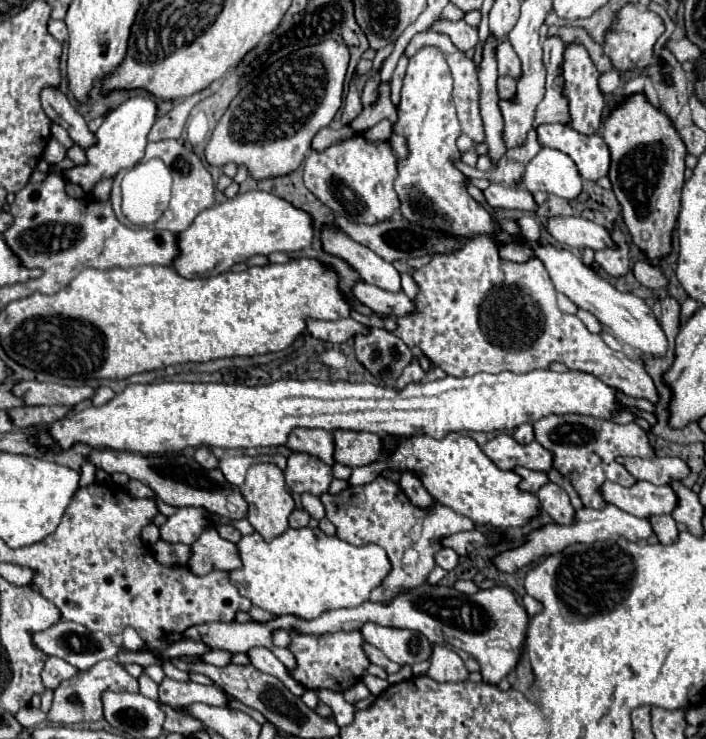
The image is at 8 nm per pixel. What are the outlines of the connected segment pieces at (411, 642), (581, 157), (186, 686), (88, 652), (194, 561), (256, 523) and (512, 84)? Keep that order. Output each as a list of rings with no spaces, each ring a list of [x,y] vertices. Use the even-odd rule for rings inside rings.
[[[366,623],[362,635],[366,643],[378,647],[390,661],[400,665],[414,665],[432,657],[432,643],[418,631]]]
[[[540,125],[538,141],[544,147],[558,149],[572,157],[582,179],[598,181],[608,175],[610,169],[610,151],[600,133],[582,135],[568,125]]]
[[[164,679],[160,683],[160,701],[170,707],[186,707],[190,703],[206,703],[216,707],[226,707],[232,697],[224,693],[218,685],[198,685],[192,681]]]
[[[60,621],[48,631],[34,633],[34,645],[46,655],[62,657],[82,671],[102,659],[114,659],[124,651],[124,647],[116,647],[108,635],[70,621]]]
[[[212,527],[212,529],[206,529],[192,545],[188,567],[196,575],[206,575],[216,569],[222,569],[222,571],[238,569],[242,567],[242,561],[238,557],[238,547],[222,539],[218,531]]]
[[[260,463],[260,465],[254,465],[252,471],[254,473],[248,479],[248,487],[240,489],[242,497],[248,503],[248,515],[246,517],[248,517],[250,525],[254,527],[254,531],[260,533],[264,541],[272,541],[274,537],[282,535],[288,529],[288,517],[294,511],[294,499],[292,499],[290,491],[286,489],[282,469],[278,469],[276,465]]]
[[[498,77],[498,91],[504,101],[514,101],[516,99],[516,79]]]

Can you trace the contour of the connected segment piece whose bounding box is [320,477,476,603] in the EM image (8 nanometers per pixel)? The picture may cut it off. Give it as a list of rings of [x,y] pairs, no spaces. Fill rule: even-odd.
[[[376,477],[368,485],[360,487],[346,487],[338,495],[324,493],[320,495],[322,505],[326,507],[326,517],[336,527],[336,537],[352,543],[352,545],[368,545],[376,543],[384,547],[388,553],[388,559],[392,563],[390,575],[370,593],[370,601],[390,603],[398,593],[404,593],[406,589],[416,589],[426,581],[430,571],[436,567],[434,553],[442,549],[442,539],[458,533],[458,531],[472,531],[476,525],[468,517],[454,513],[450,507],[434,501],[430,509],[418,509],[410,503],[410,499],[402,493],[400,485],[386,477]],[[406,549],[416,549],[420,553],[418,563],[406,565],[402,563],[402,555]]]

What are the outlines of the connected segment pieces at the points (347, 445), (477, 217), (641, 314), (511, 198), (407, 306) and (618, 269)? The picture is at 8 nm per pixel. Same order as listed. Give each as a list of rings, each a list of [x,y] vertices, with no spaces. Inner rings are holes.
[[[338,431],[334,433],[336,439],[336,451],[334,459],[336,463],[348,465],[348,467],[360,467],[370,465],[382,455],[382,437],[374,433],[346,433]]]
[[[424,47],[414,57],[410,57],[404,87],[402,87],[402,101],[398,107],[398,123],[394,125],[394,133],[404,135],[408,139],[410,155],[408,159],[398,163],[398,177],[394,181],[394,189],[400,197],[400,211],[410,223],[420,223],[428,229],[440,229],[444,233],[456,237],[472,237],[480,233],[494,233],[498,231],[496,221],[492,219],[490,211],[476,203],[466,191],[466,177],[452,165],[454,159],[460,159],[460,151],[456,147],[456,139],[460,137],[460,123],[456,117],[456,109],[452,103],[452,75],[450,67],[446,65],[446,57],[436,47]]]
[[[506,243],[506,245],[500,245],[500,257],[502,259],[508,259],[508,261],[516,261],[516,263],[524,263],[528,261],[532,255],[536,255],[538,259],[544,261],[548,273],[550,273],[550,279],[556,287],[556,291],[564,293],[566,297],[570,297],[580,309],[586,309],[590,313],[594,313],[598,317],[598,321],[612,331],[612,335],[638,349],[644,357],[664,357],[666,355],[666,347],[668,347],[668,341],[666,341],[666,335],[656,319],[656,315],[652,313],[652,309],[636,295],[632,293],[622,293],[618,291],[616,287],[612,287],[606,279],[598,277],[590,267],[586,267],[582,263],[582,259],[578,259],[576,255],[572,255],[570,251],[566,249],[556,249],[554,245],[538,245],[538,247],[530,247],[530,245],[524,245],[524,243]]]
[[[490,183],[484,191],[484,199],[490,207],[504,207],[504,209],[522,209],[522,211],[536,211],[538,205],[532,199],[532,195],[524,187],[516,185],[502,185],[502,183]]]
[[[360,281],[354,287],[354,295],[376,313],[386,313],[392,317],[404,317],[414,313],[414,301],[404,293],[386,293],[384,289]]]
[[[616,227],[612,231],[612,239],[616,241],[618,249],[604,249],[604,251],[596,251],[596,263],[610,275],[610,277],[622,277],[628,273],[630,269],[630,247],[626,237],[620,233],[620,229]]]

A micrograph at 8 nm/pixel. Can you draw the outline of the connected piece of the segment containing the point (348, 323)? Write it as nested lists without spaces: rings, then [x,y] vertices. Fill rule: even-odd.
[[[352,317],[348,319],[338,319],[338,321],[308,321],[308,333],[316,339],[330,341],[330,343],[344,343],[354,335],[366,335],[370,329]]]

